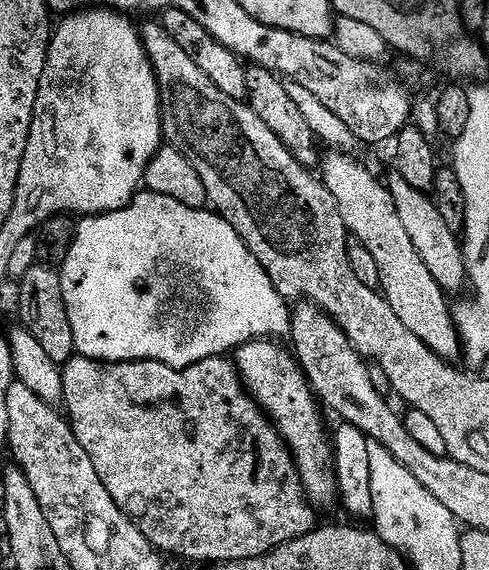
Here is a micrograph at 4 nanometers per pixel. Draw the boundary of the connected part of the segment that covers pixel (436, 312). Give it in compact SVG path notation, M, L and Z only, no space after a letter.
M332 152L329 155L329 158L327 155L322 162L324 186L330 192L330 196L334 196L338 204L338 212L342 212L342 220L346 224L349 235L360 242L362 248L370 252L370 256L374 256L378 264L380 290L384 299L390 304L390 308L394 308L394 316L398 316L398 320L402 320L402 324L406 324L406 328L410 328L410 332L414 332L414 336L418 336L418 340L422 340L422 344L426 344L426 348L433 350L439 358L456 360L452 358L461 357L460 331L456 329L453 307L451 305L448 307L449 295L440 287L438 280L430 276L430 268L422 264L422 256L418 256L410 235L406 233L406 228L402 225L402 219L398 217L398 208L394 208L392 193L389 192L387 185L381 180L379 182L374 175L360 167L352 160L353 157L339 152Z

